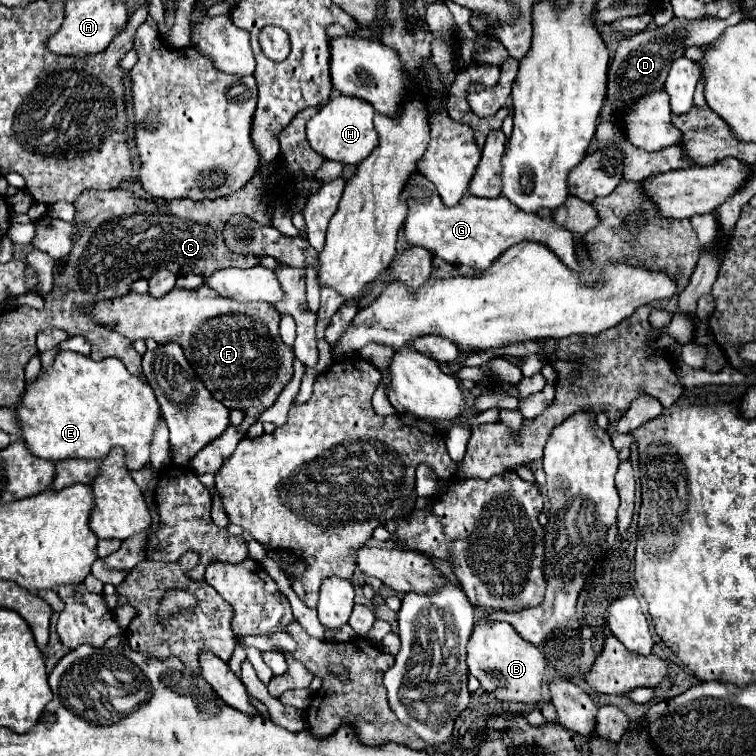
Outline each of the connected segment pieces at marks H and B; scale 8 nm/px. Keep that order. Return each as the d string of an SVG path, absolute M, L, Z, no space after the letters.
M336 95L306 123L308 143L316 153L324 155L326 159L338 161L342 165L356 165L364 161L378 143L372 117L374 117L374 107L370 103L364 103L362 99L356 97Z
M480 619L468 641L468 669L480 681L480 685L502 701L514 703L540 703L542 701L542 679L546 673L546 661L536 645L520 639L508 623Z

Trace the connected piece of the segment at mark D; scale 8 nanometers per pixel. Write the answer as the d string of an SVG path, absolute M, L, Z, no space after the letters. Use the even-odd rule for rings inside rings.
M734 13L728 19L706 19L706 17L702 17L702 19L688 21L688 19L672 17L670 23L664 25L664 27L652 29L652 31L642 31L642 33L634 35L632 39L620 41L616 57L614 57L610 69L608 69L608 95L606 95L606 103L602 107L602 121L596 129L596 139L598 141L618 141L618 139L622 139L620 129L616 127L616 123L612 123L616 119L610 119L614 115L608 109L612 109L614 103L636 101L638 95L642 95L648 89L660 89L664 85L666 77L668 77L672 61L684 55L684 51L686 51L684 43L688 43L688 45L712 43L722 35L724 27L736 25L738 21L742 21L740 13Z

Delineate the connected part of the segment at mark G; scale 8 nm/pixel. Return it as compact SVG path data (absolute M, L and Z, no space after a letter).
M414 173L414 177L408 181L408 185L402 191L402 201L408 205L408 217L406 217L406 239L410 245L420 245L426 247L430 253L446 259L448 263L462 263L474 269L488 269L506 249L510 249L512 245L518 245L522 241L536 241L546 245L550 251L554 251L554 255L566 265L572 267L574 273L580 273L580 263L576 257L576 237L560 227L552 217L538 217L536 213L526 213L520 211L512 201L500 197L494 199L484 199L484 197L474 197L474 195L464 195L464 199L454 205L454 207L446 207L436 191L436 187L424 179L424 175Z

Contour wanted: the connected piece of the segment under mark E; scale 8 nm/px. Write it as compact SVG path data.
M60 351L50 369L40 371L34 383L26 383L26 389L16 407L16 419L22 429L22 441L26 443L32 455L50 461L60 461L68 457L104 459L112 447L122 447L126 453L124 463L130 471L148 465L150 441L156 429L158 415L160 407L150 385L142 381L142 377L130 375L116 357L94 361L72 351Z

